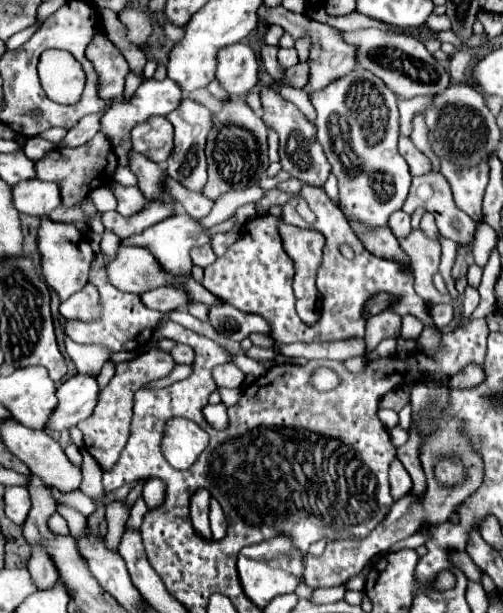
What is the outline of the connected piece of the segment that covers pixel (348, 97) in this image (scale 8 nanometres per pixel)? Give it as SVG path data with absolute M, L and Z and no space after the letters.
M353 70L349 78L341 78L331 82L329 88L319 90L311 98L317 118L317 142L323 146L325 156L331 164L331 172L337 176L339 182L339 208L349 222L359 222L367 228L387 226L389 216L399 210L407 198L411 186L409 166L403 156L397 152L397 138L399 138L399 110L397 110L397 96L369 70Z

